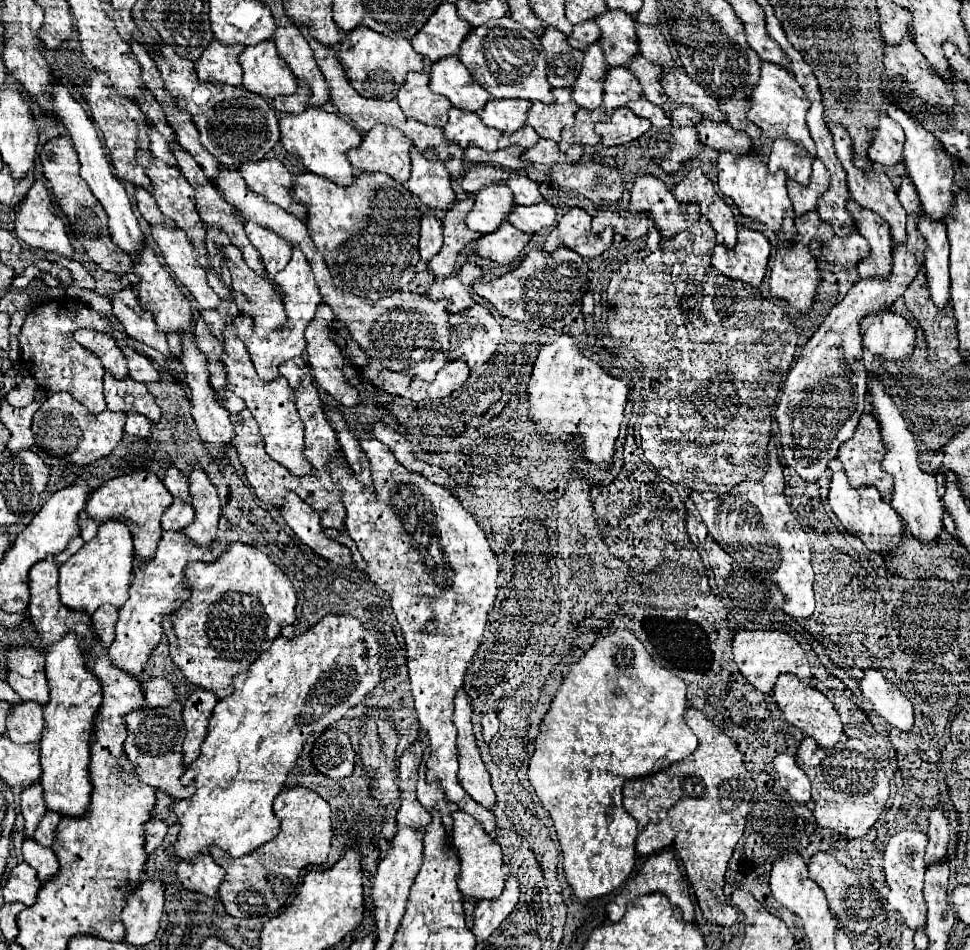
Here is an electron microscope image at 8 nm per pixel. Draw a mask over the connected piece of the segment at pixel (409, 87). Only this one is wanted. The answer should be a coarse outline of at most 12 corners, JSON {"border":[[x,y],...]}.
{"border":[[409,72],[397,92],[405,116],[445,126],[451,102],[429,90],[429,74]]}

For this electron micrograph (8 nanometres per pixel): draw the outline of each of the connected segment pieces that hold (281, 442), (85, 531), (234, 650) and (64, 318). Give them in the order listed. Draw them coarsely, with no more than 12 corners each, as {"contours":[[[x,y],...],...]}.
{"contours":[[[235,326],[223,330],[229,390],[245,400],[265,450],[291,474],[303,456],[303,422],[287,378],[257,376]],[[87,512],[79,514],[81,538],[89,542],[95,538],[99,522]],[[231,542],[191,562],[163,616],[171,660],[225,698],[297,592],[265,552]],[[63,296],[37,304],[19,332],[23,366],[47,392],[107,408],[99,356],[77,328],[113,332]]]}

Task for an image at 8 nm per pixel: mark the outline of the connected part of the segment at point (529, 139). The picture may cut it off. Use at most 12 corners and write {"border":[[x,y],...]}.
{"border":[[531,126],[503,132],[499,148],[519,144],[531,148],[539,134]]}

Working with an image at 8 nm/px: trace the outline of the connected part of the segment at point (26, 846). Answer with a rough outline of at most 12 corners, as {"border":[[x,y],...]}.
{"border":[[23,842],[23,858],[37,870],[41,884],[59,872],[51,848]]}

